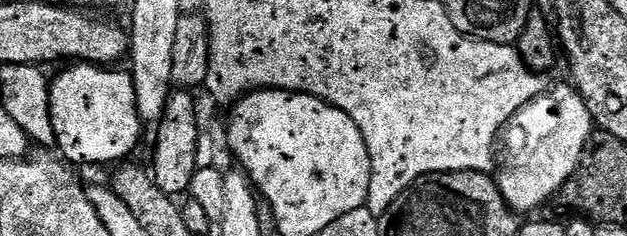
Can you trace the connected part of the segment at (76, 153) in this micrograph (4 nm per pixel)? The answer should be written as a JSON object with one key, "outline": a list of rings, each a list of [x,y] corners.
{"outline":[[[77,62],[66,68],[69,68],[66,72],[52,77],[49,86],[50,116],[56,147],[61,148],[60,155],[73,166],[116,165],[129,158],[124,156],[129,156],[136,150],[143,127],[143,121],[137,112],[132,75],[128,71],[113,72],[117,70],[106,70],[96,64],[84,62]]]}

